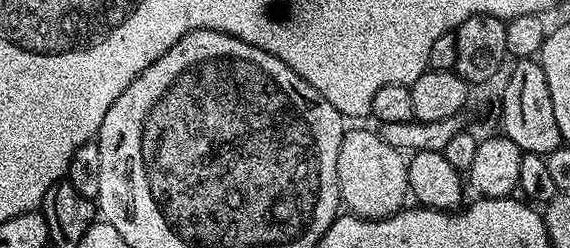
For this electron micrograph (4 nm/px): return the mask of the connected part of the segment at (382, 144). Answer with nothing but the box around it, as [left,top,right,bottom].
[336,130,410,219]

